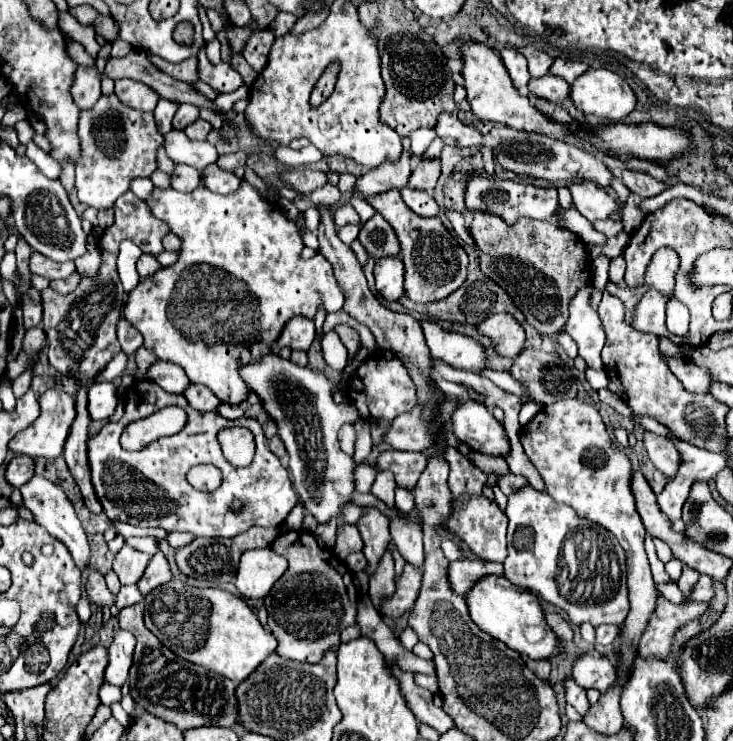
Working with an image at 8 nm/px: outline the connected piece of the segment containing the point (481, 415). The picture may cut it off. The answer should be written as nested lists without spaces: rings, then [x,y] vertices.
[[[470,400],[454,412],[452,432],[476,452],[502,458],[510,454],[510,440],[504,432],[504,426],[486,406],[478,402]]]

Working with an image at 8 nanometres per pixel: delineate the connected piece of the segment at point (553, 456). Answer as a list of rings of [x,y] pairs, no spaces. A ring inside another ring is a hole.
[[[560,400],[546,406],[522,432],[522,446],[526,456],[536,466],[546,482],[546,492],[562,504],[572,506],[580,518],[604,526],[612,532],[626,552],[628,564],[628,590],[630,590],[630,612],[624,622],[624,660],[632,660],[638,640],[646,628],[656,602],[656,584],[650,574],[648,558],[644,552],[644,524],[638,516],[636,502],[630,488],[632,464],[628,456],[612,444],[606,426],[592,404],[582,400]]]

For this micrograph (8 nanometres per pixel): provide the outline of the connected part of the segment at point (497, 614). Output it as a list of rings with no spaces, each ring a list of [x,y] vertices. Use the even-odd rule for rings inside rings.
[[[486,576],[478,580],[470,594],[466,594],[466,602],[474,624],[496,640],[504,642],[508,648],[514,648],[518,654],[532,660],[548,660],[564,652],[562,642],[546,624],[538,596],[526,590],[518,592],[518,588],[514,588],[514,584],[510,584],[510,580],[506,580],[504,576]]]

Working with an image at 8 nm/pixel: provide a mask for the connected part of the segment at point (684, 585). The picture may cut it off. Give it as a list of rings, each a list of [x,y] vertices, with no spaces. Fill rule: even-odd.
[[[684,566],[684,572],[682,572],[680,580],[678,580],[678,588],[684,592],[684,596],[688,596],[688,594],[692,592],[694,584],[698,582],[698,578],[700,578],[700,574],[698,574],[696,570],[692,570],[692,568]]]

